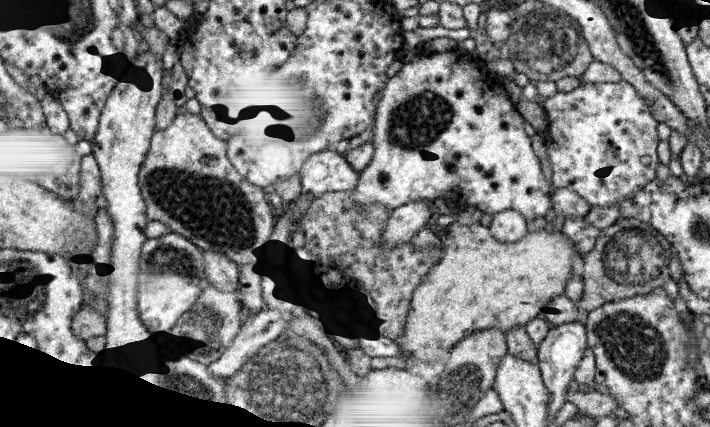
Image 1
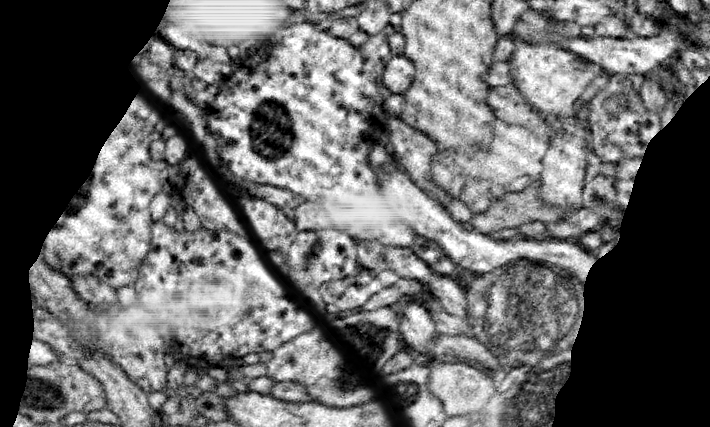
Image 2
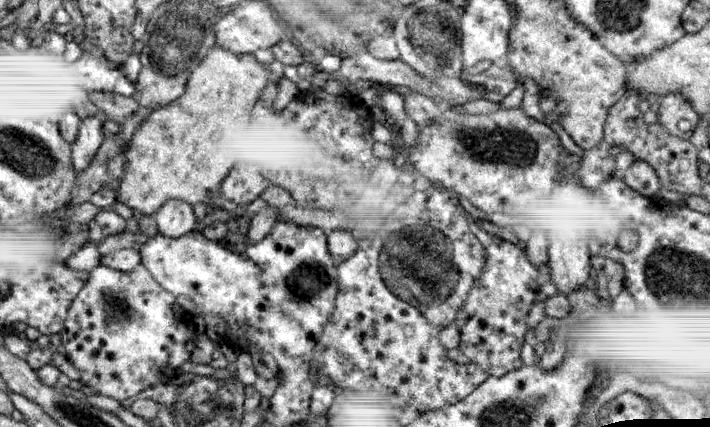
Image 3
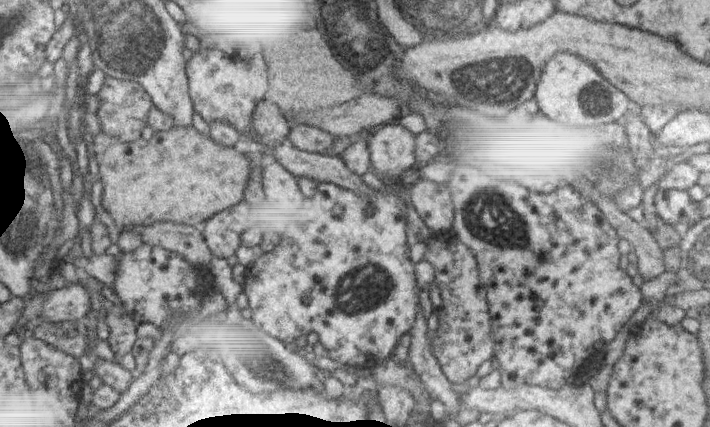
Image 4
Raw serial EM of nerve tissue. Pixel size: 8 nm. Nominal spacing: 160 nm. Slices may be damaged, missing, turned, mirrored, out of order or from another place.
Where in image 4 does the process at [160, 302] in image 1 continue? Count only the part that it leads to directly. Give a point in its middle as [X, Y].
[569, 90]

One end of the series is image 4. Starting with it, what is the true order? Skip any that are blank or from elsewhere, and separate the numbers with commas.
4, 2, 1, 3

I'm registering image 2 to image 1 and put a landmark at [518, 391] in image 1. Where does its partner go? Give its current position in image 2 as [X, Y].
[569, 78]

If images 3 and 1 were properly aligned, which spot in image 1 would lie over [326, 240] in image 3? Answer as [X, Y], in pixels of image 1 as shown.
[373, 162]

